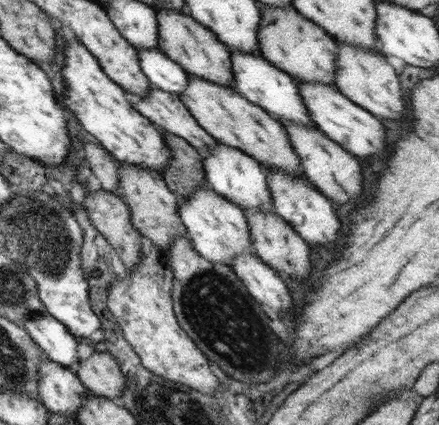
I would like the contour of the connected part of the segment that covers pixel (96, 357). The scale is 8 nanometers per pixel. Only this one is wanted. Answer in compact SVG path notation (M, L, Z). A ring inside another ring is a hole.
M94 349L87 359L80 358L73 370L94 397L104 397L112 401L122 397L127 381L111 352Z

